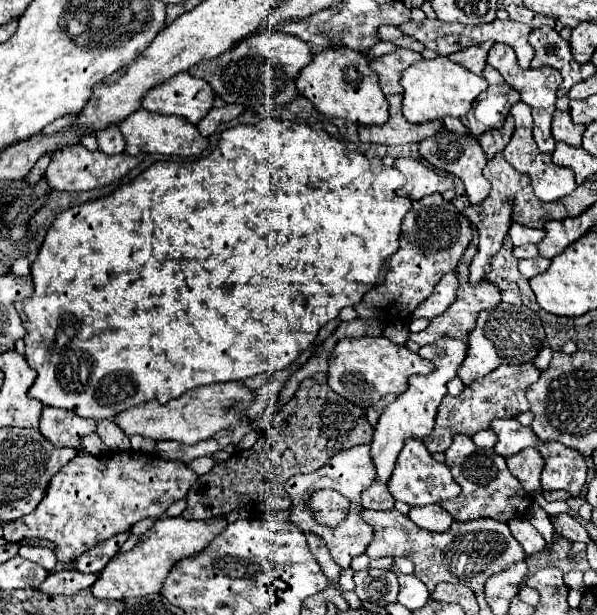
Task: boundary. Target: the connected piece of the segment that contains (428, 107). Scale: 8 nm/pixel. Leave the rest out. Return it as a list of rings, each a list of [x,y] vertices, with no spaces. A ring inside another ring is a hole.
[[[446,57],[436,59],[422,59],[410,65],[400,79],[404,87],[404,101],[402,101],[402,113],[410,123],[424,123],[444,117],[464,117],[472,103],[478,99],[478,95],[486,89],[486,79],[470,73],[468,69],[460,67],[458,63],[452,63]]]

